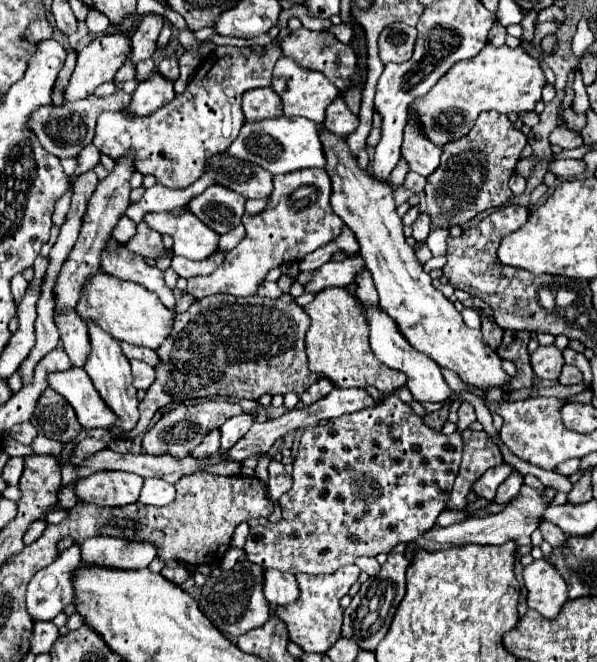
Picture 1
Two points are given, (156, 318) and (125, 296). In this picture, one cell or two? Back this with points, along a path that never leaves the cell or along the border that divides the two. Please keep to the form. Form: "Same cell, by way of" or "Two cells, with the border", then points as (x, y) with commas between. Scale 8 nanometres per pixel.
Same cell, by way of (141, 305)

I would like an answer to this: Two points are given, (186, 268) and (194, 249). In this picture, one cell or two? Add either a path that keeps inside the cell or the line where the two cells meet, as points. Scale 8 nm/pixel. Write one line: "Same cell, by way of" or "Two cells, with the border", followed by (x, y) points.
Two cells, with the border (171, 254), (177, 256), (184, 256), (186, 259), (192, 261), (201, 261), (205, 260), (205, 258), (209, 259), (217, 251)

